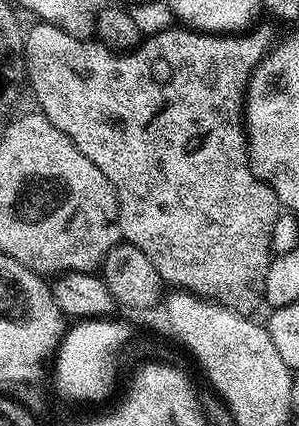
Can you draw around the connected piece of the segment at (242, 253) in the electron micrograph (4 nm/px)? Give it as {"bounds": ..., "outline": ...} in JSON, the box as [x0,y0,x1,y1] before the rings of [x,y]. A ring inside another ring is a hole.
{"bounds":[24,21,282,315],"outline":[[[37,21],[36,26],[27,27],[24,35],[24,59],[28,65],[26,75],[30,94],[36,97],[39,113],[44,114],[58,128],[66,132],[70,140],[110,180],[120,205],[118,221],[123,241],[138,248],[144,255],[150,256],[150,264],[158,268],[160,279],[172,288],[199,294],[201,298],[211,298],[221,302],[231,310],[251,315],[252,310],[262,306],[266,288],[266,272],[273,260],[272,237],[274,224],[282,212],[278,196],[272,186],[267,186],[252,170],[248,161],[248,131],[246,129],[246,99],[249,94],[249,82],[265,55],[272,50],[272,30],[268,26],[253,25],[247,32],[210,34],[191,28],[173,28],[145,37],[134,50],[117,52],[92,38],[75,38],[70,32],[58,28],[49,22]]]}

